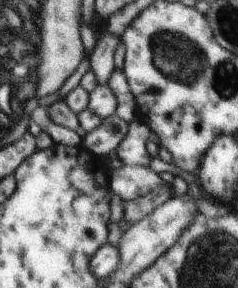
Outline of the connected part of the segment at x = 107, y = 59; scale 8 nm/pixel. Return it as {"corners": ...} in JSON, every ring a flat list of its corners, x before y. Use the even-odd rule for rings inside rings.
{"corners":[[102,35,95,43,93,53,88,57,90,69,95,73,98,85,108,85,110,75,114,73,114,51,121,40,114,35]]}

